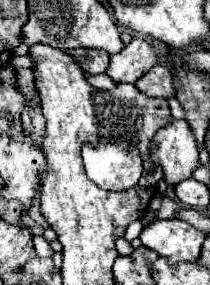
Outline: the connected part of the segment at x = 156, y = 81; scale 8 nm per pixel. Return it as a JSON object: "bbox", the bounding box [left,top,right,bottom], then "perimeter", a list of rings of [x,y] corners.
{"bbox":[137,66,175,98],"perimeter":[[[153,66],[147,74],[143,74],[137,80],[137,88],[147,94],[147,96],[157,96],[157,98],[171,98],[175,96],[175,86],[173,86],[173,74],[167,66]]]}

